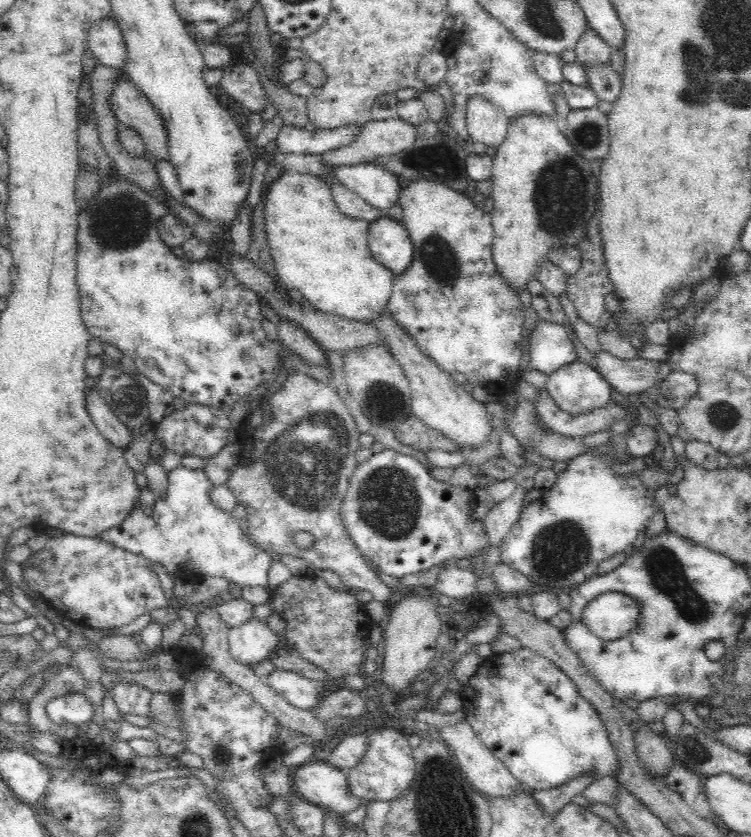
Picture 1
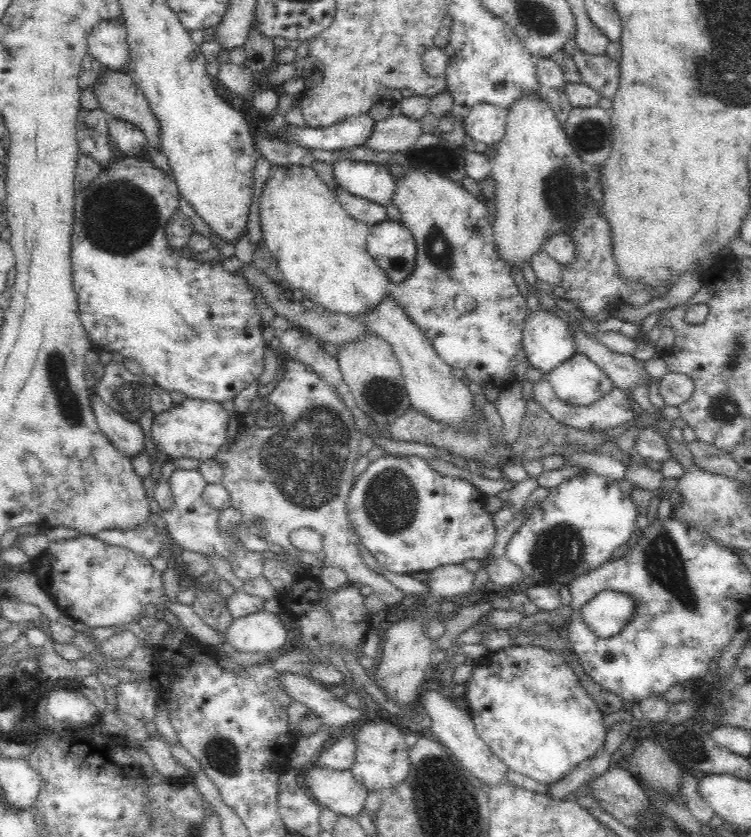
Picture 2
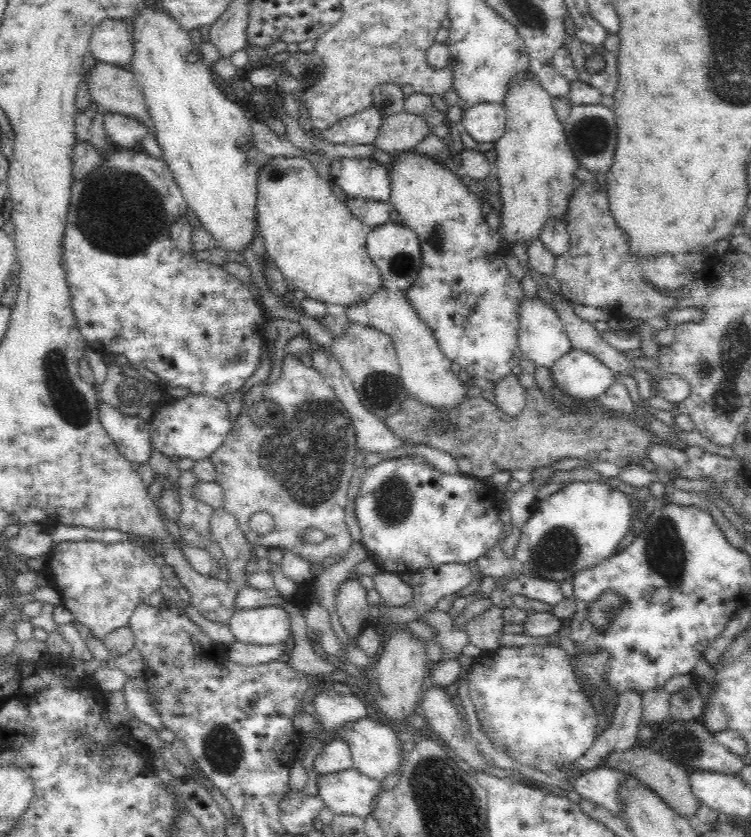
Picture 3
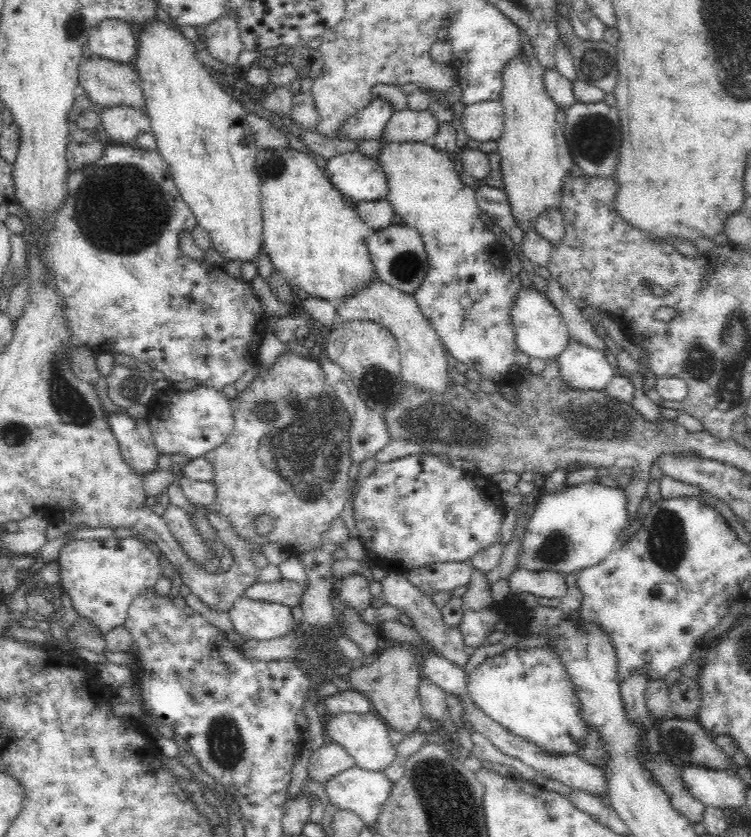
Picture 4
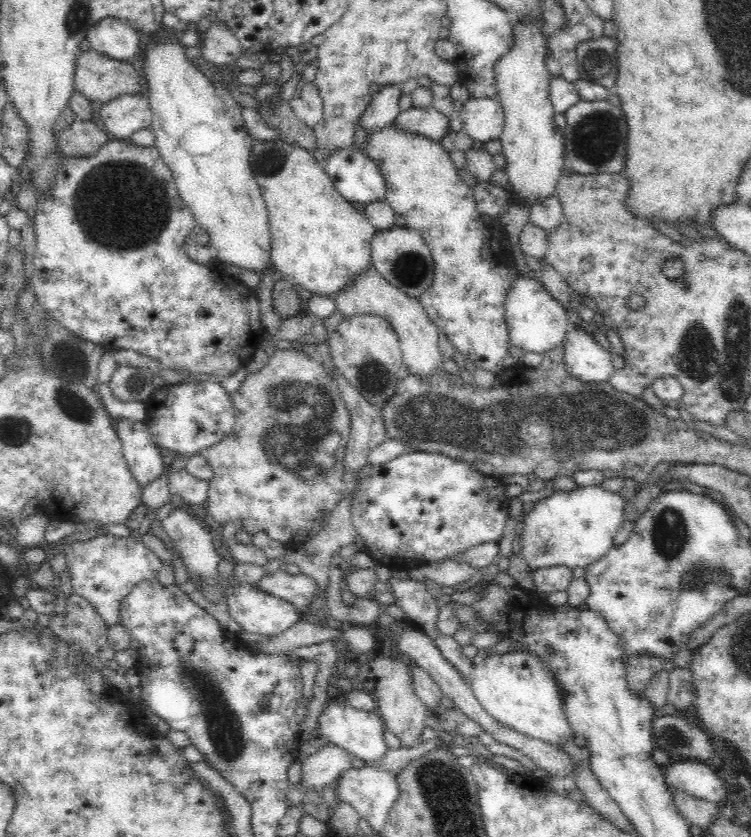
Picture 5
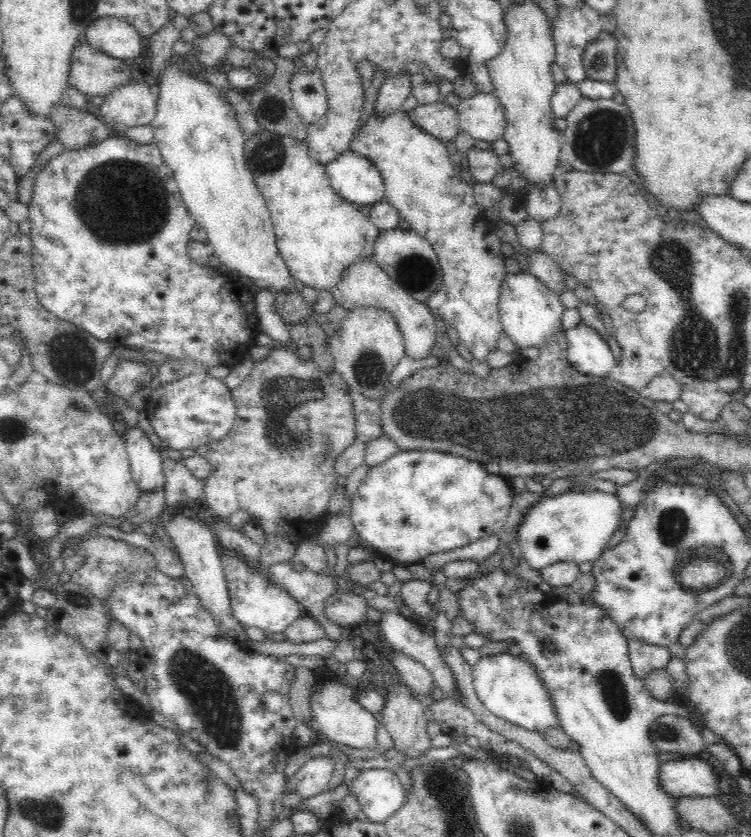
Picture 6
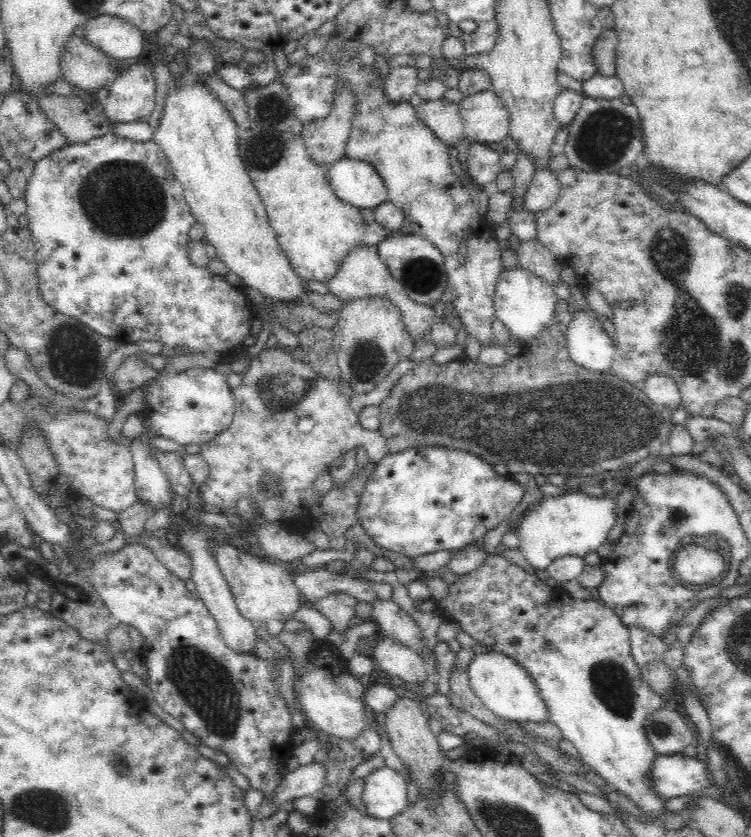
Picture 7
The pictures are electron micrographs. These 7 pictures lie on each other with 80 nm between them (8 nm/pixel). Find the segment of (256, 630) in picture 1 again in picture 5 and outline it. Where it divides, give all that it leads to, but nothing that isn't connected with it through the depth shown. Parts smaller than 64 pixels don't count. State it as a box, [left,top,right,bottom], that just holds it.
[226,584,303,638]

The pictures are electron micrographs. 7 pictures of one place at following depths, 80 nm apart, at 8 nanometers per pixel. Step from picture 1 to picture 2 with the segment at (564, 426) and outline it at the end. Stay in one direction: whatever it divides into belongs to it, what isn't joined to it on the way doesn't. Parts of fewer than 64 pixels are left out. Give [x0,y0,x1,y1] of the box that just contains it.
[532,378,634,431]

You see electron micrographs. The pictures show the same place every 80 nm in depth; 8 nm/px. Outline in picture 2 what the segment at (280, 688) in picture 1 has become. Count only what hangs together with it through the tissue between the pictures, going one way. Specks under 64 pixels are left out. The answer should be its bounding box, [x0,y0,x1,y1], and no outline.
[276,672,362,730]

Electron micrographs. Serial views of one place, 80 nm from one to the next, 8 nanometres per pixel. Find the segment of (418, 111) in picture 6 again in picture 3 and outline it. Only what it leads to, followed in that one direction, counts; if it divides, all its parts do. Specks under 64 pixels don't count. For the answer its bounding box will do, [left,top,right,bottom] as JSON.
[372,111,431,155]

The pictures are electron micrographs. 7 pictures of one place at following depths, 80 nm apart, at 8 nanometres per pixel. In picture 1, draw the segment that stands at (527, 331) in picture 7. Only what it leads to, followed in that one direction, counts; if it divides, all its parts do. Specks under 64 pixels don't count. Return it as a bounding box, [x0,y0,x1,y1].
[528,321,576,375]

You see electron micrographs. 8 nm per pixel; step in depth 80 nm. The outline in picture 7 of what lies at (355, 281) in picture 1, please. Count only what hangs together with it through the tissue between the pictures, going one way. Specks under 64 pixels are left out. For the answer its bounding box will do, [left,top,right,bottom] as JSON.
[239,126,392,283]

